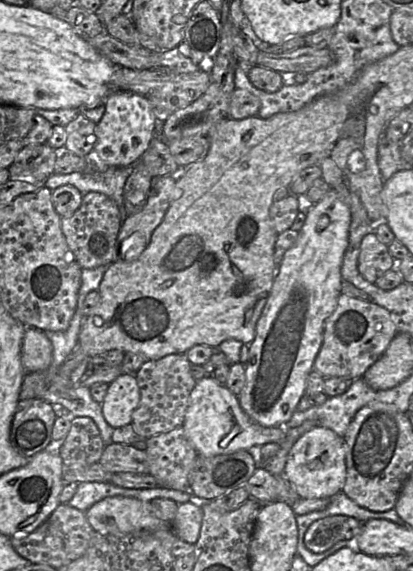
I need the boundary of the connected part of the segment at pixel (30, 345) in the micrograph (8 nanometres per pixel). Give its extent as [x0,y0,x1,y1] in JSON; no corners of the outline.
[21,327,53,373]

